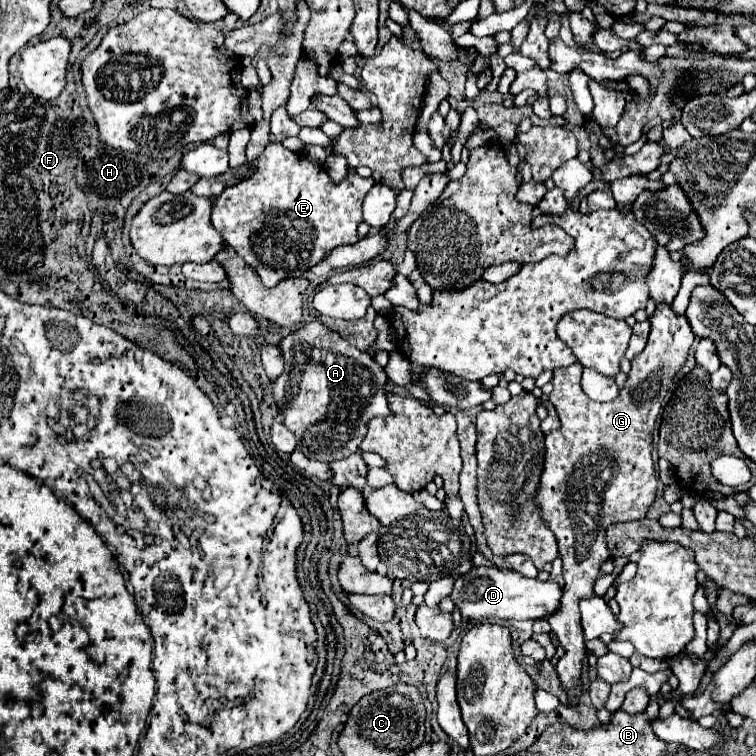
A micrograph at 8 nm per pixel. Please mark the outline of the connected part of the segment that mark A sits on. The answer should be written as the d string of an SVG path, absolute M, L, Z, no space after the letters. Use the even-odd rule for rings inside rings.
M312 321L292 331L282 339L280 349L286 367L274 383L274 399L284 415L284 425L288 425L298 439L298 451L322 463L358 453L366 435L366 423L372 417L390 415L386 391L382 389L388 381L384 369L370 353L362 353L322 321Z

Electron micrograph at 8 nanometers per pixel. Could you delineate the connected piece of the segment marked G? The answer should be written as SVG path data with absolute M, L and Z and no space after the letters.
M658 305L650 323L652 323L652 331L650 331L648 343L646 343L644 351L632 361L632 369L626 377L626 383L614 401L590 403L588 395L580 387L583 367L578 363L556 369L554 377L552 377L554 391L550 393L550 403L556 407L556 413L560 419L560 429L546 433L544 471L542 471L540 485L536 489L538 495L534 497L534 501L538 505L540 519L556 535L558 553L560 553L562 565L564 565L562 605L554 615L548 617L548 623L552 625L552 631L556 633L560 645L566 649L564 657L560 657L560 661L556 663L556 671L558 671L564 691L572 699L580 695L578 681L580 681L582 659L586 655L578 603L584 597L592 597L594 583L602 575L600 565L610 557L608 547L604 545L604 533L606 533L608 525L620 523L620 521L642 519L656 497L658 479L656 479L656 471L654 471L654 463L652 463L652 433L654 433L656 419L662 409L662 401L668 395L668 385L672 383L676 371L684 365L688 351L694 343L694 335L692 335L692 329L690 329L686 317L674 315L668 305Z

